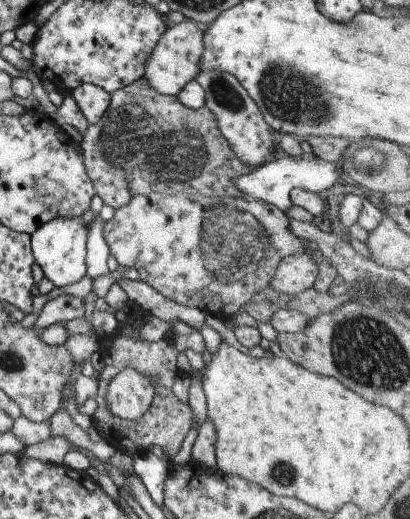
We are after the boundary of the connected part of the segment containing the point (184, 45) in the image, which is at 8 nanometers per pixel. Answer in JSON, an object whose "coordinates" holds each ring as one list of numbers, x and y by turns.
{"coordinates":[[184,20,182,23,168,26,149,56,143,63,142,77,153,92,175,96,190,80,198,75,198,65,202,53,202,32,195,23]]}

